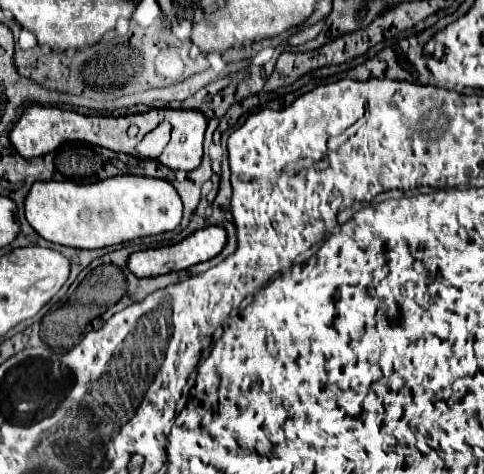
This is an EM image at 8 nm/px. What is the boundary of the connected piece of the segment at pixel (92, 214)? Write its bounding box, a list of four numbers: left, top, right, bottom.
[24,175,182,249]

